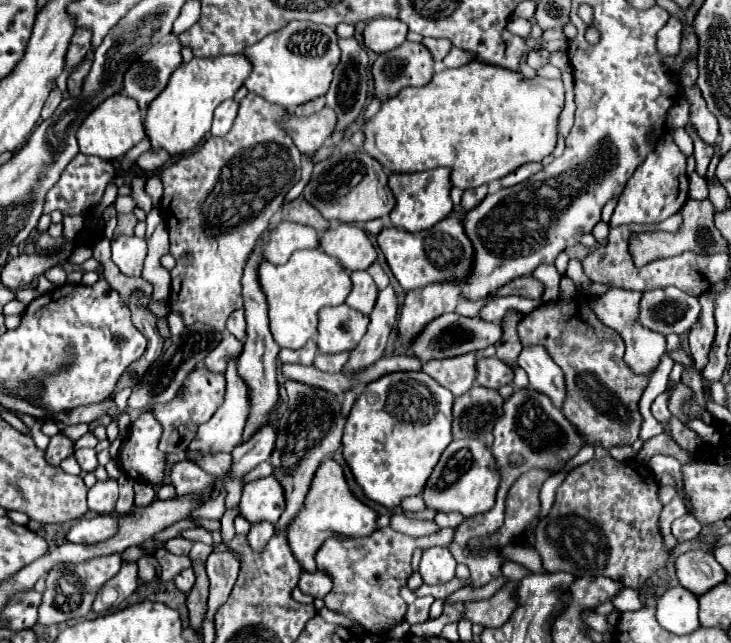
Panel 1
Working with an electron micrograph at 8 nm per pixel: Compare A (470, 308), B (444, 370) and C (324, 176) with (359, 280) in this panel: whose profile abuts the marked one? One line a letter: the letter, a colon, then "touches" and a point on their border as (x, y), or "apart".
A: apart
B: apart
C: apart

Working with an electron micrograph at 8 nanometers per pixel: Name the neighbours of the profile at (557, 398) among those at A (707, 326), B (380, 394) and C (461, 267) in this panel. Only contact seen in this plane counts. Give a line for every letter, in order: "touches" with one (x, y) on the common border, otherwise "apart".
A: apart
B: apart
C: apart

